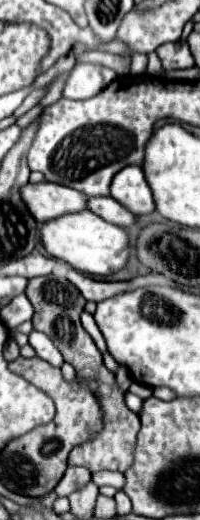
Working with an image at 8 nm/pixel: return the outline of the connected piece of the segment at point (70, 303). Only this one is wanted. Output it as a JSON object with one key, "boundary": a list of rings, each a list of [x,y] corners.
{"boundary":[[[43,276],[43,278],[29,280],[25,294],[35,308],[33,330],[43,332],[51,338],[51,342],[63,354],[65,362],[69,362],[75,368],[79,382],[89,386],[89,390],[95,394],[95,398],[101,404],[101,410],[103,410],[103,428],[89,442],[83,442],[71,450],[69,466],[85,466],[91,472],[99,472],[99,470],[125,472],[133,464],[135,440],[137,440],[141,422],[139,422],[139,416],[125,406],[123,390],[117,386],[115,376],[105,368],[101,352],[97,350],[95,342],[81,326],[79,316],[85,308],[85,300],[83,300],[81,292],[65,278]]]}

